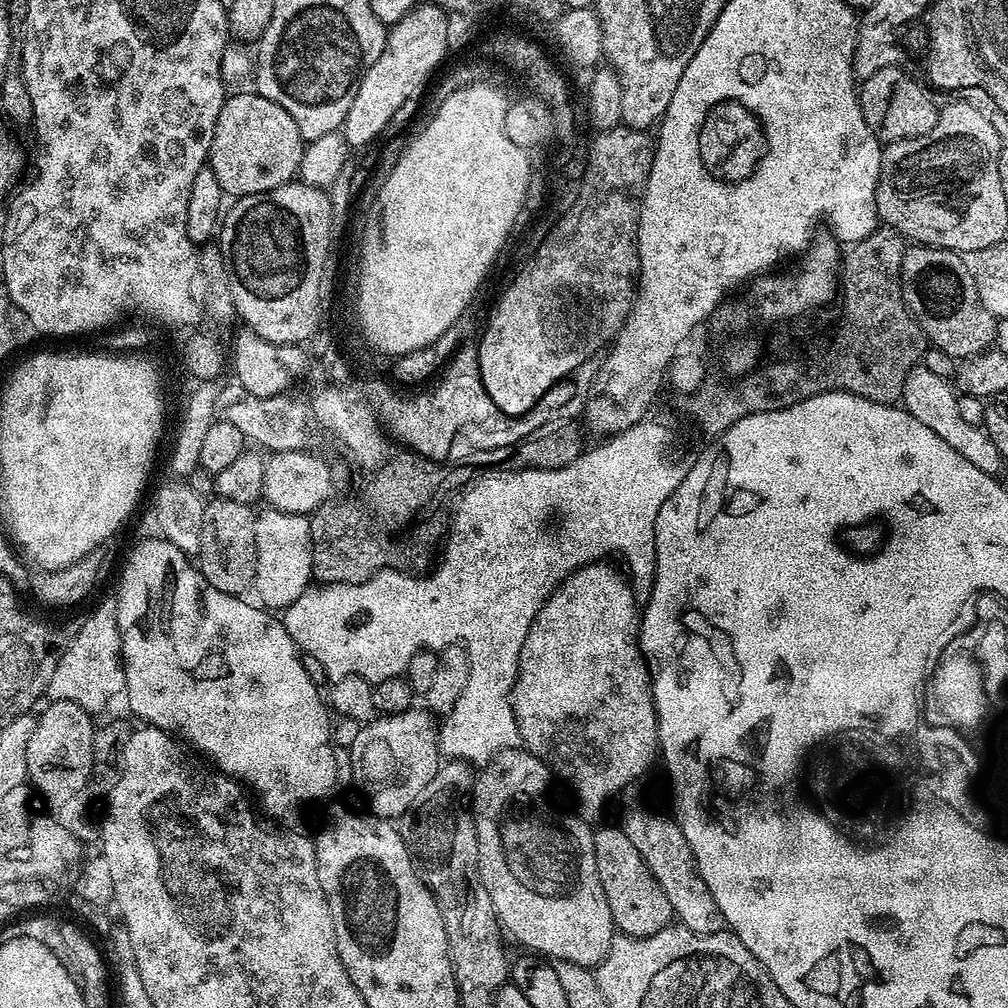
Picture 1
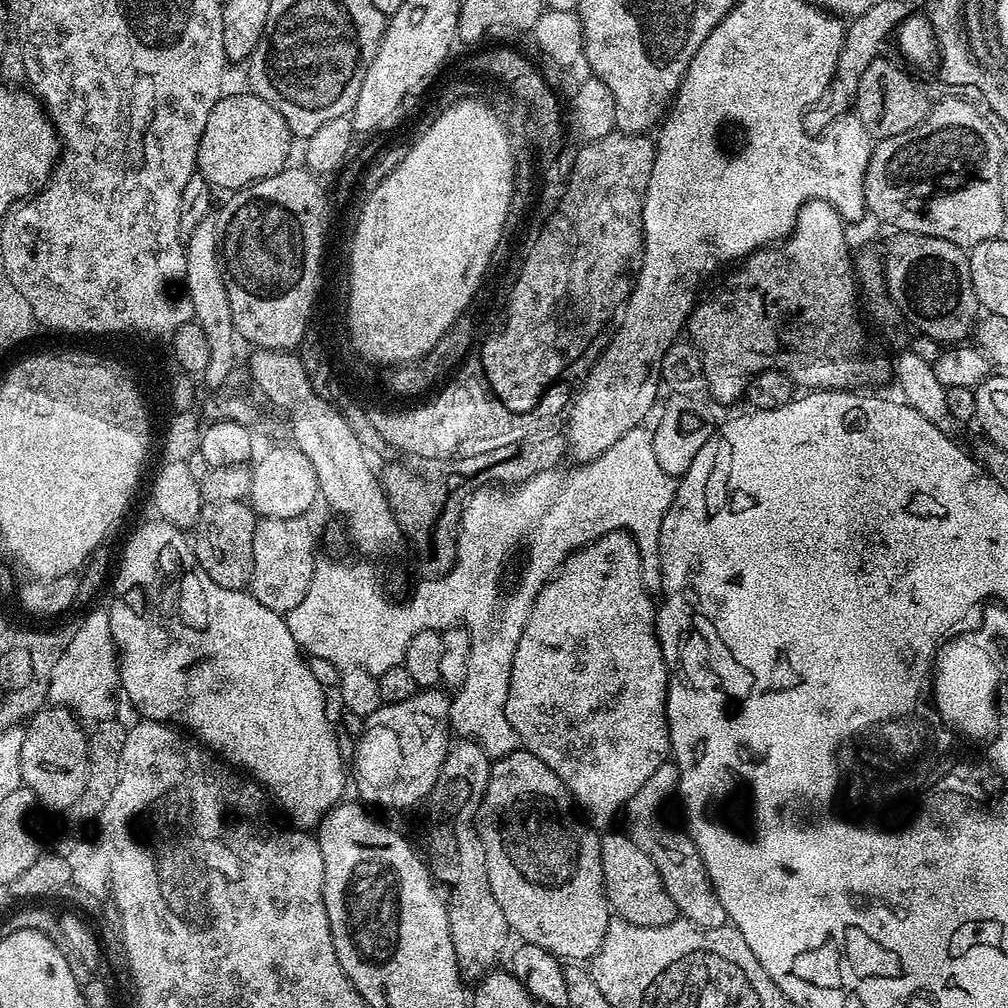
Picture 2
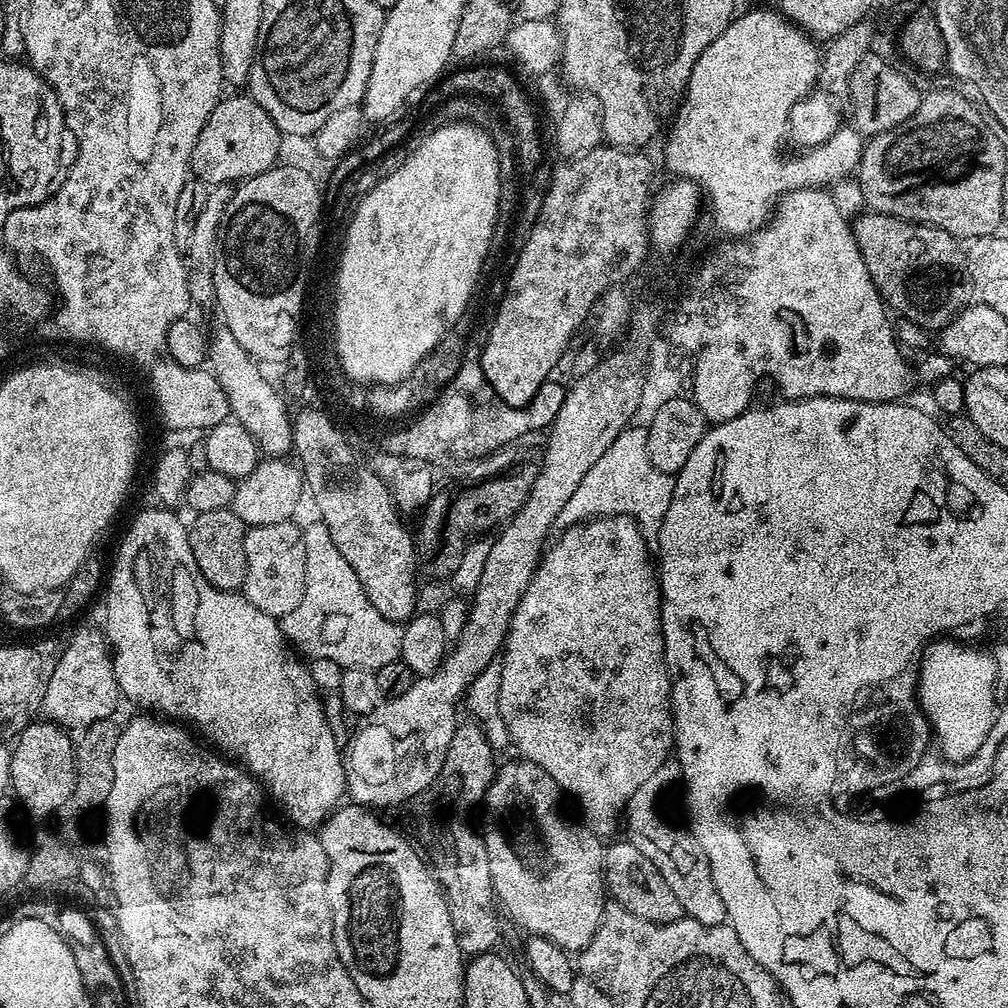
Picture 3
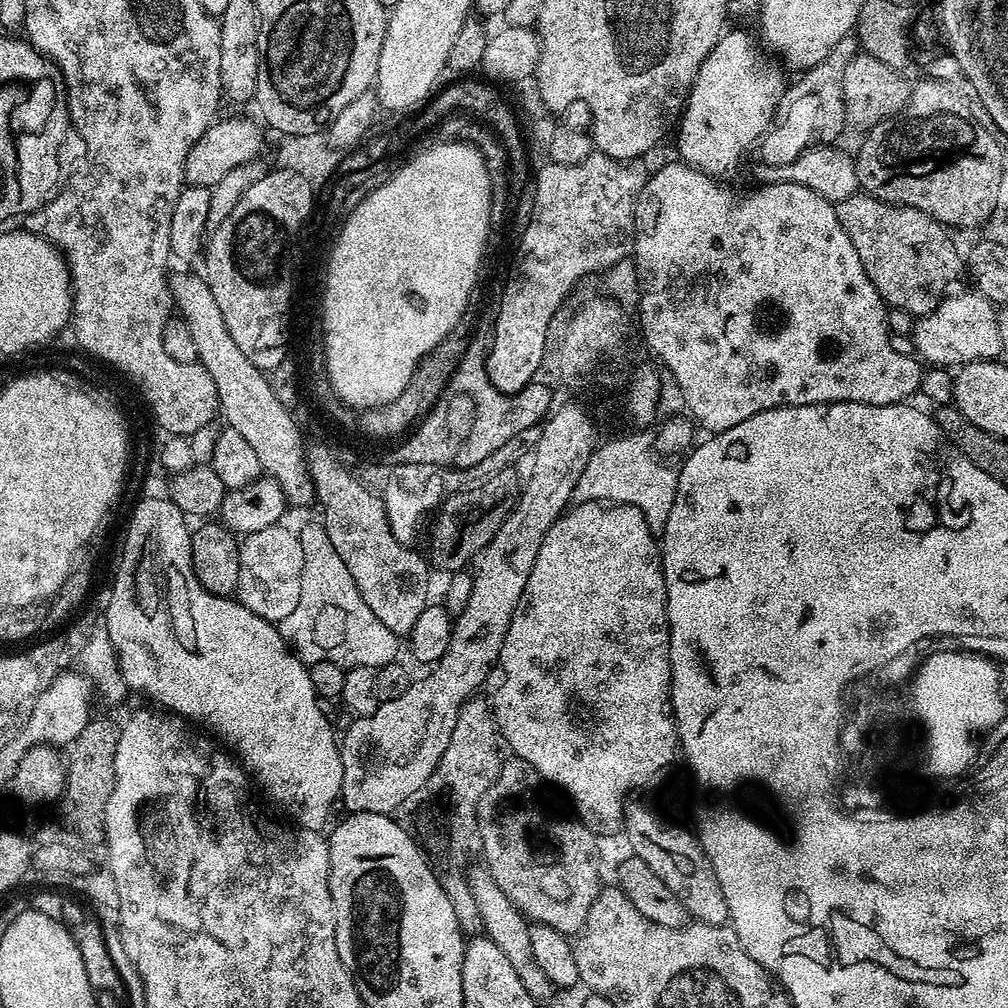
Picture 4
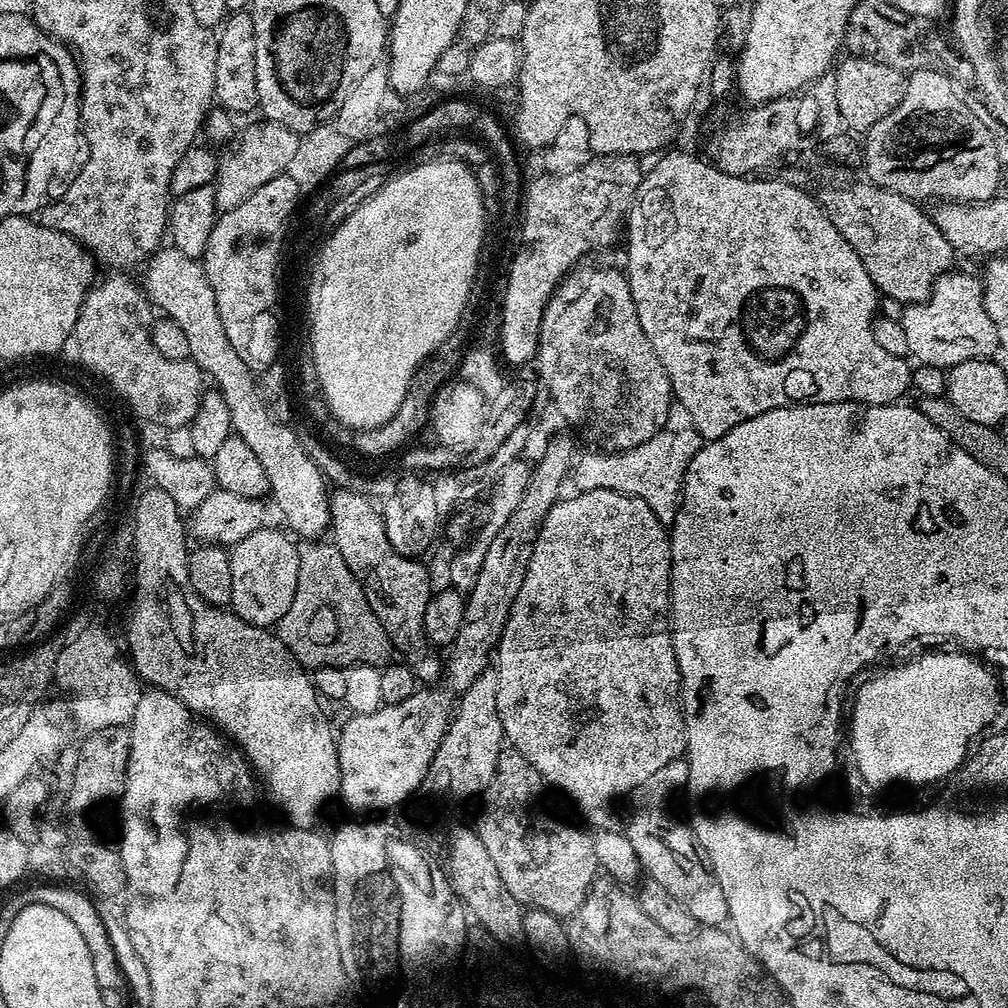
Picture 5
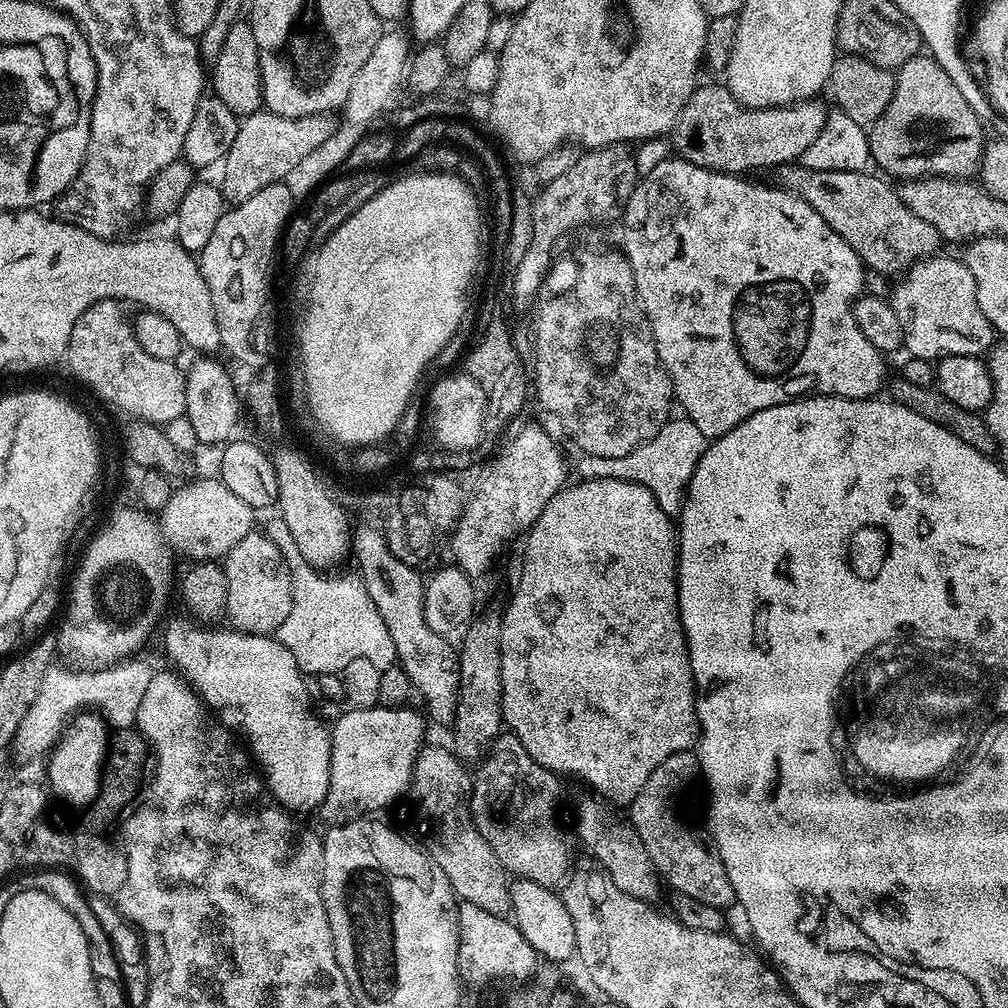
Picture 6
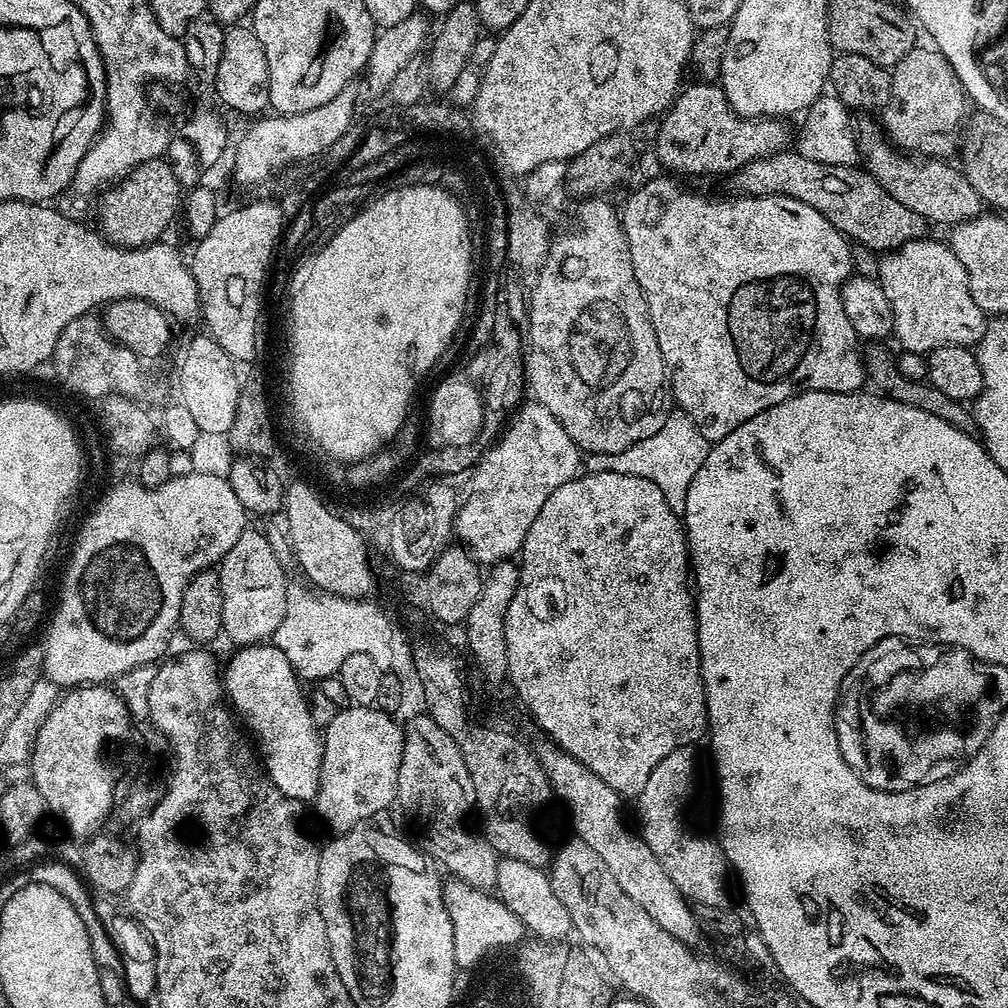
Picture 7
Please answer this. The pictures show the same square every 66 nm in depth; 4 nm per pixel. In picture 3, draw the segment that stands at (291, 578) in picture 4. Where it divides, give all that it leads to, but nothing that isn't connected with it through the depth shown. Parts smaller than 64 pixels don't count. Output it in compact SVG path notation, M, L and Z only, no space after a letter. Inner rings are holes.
M292 520L270 526L249 527L246 534L246 578L242 595L262 614L283 618L302 601L306 579L304 529Z

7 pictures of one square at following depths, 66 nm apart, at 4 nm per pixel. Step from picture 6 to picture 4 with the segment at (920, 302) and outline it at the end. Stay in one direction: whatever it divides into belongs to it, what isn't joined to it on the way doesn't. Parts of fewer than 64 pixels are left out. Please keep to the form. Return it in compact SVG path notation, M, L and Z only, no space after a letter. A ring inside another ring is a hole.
M976 290L960 292L957 296L945 295L940 304L929 316L921 316L915 321L912 329L912 341L915 351L921 361L932 366L959 366L969 364L975 360L995 360L1005 351L1002 346L1002 334L1000 333L1000 317L993 302L981 295Z

